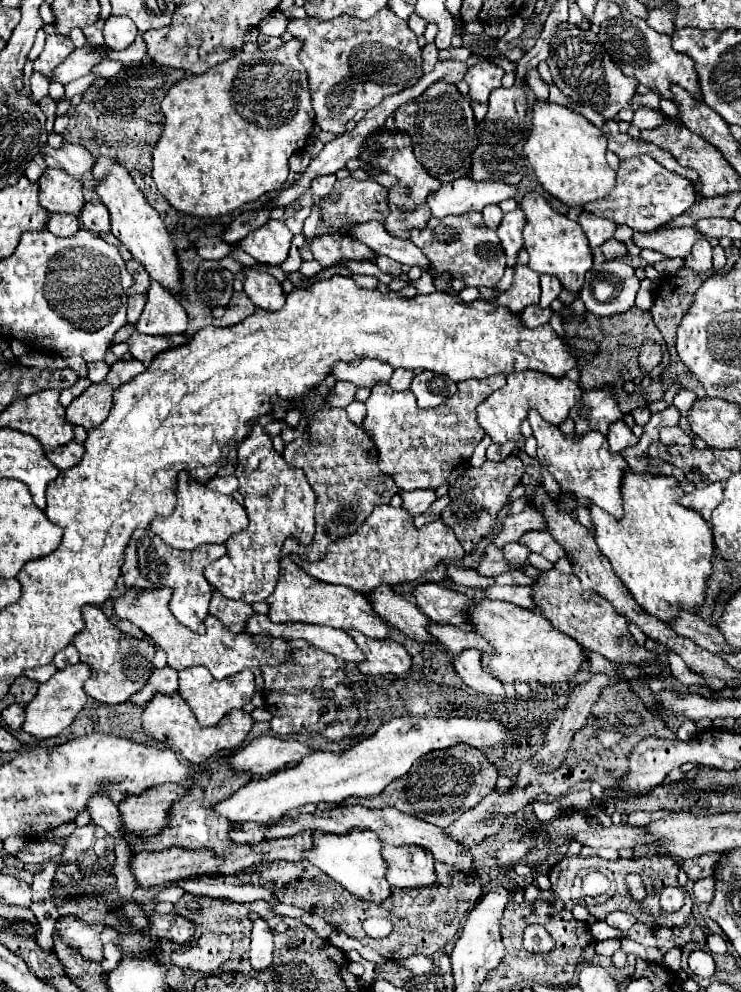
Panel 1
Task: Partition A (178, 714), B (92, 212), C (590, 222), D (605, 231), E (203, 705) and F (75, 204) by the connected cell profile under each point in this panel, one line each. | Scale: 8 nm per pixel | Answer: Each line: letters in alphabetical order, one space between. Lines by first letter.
A
B
C D
E
F

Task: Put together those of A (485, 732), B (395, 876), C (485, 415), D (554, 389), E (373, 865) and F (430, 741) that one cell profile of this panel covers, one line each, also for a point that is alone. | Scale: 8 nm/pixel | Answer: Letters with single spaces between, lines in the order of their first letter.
A F
B
C D
E

